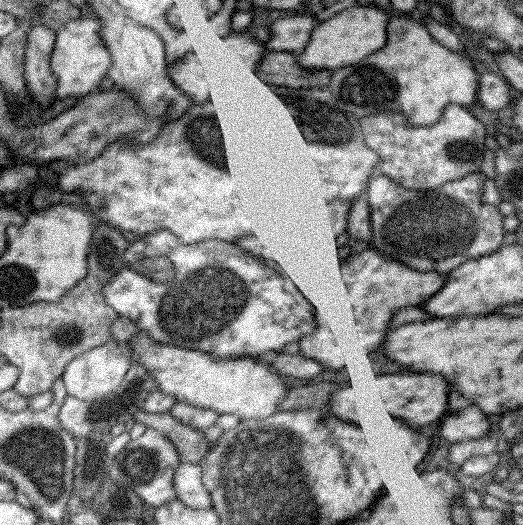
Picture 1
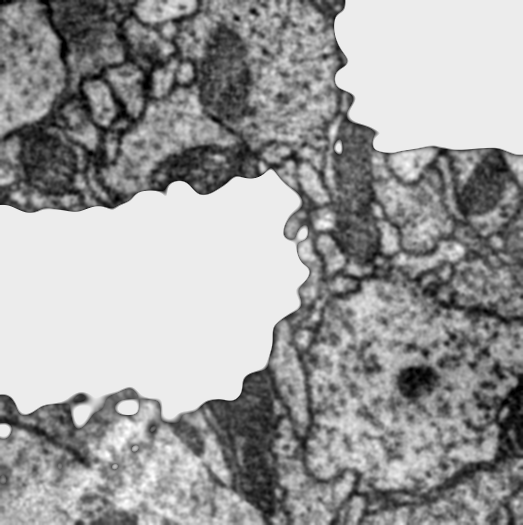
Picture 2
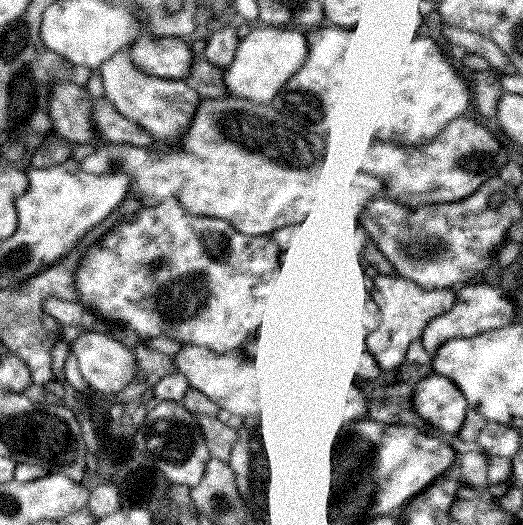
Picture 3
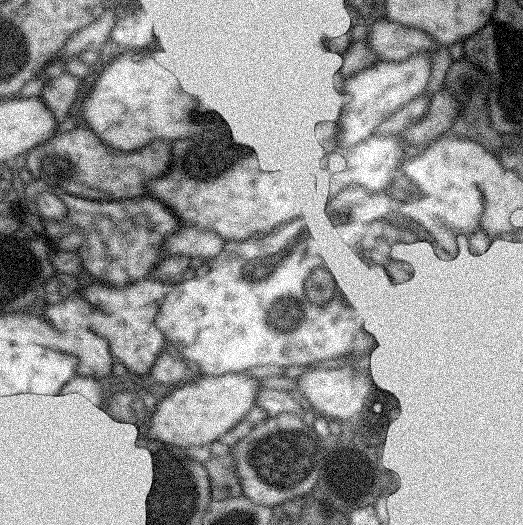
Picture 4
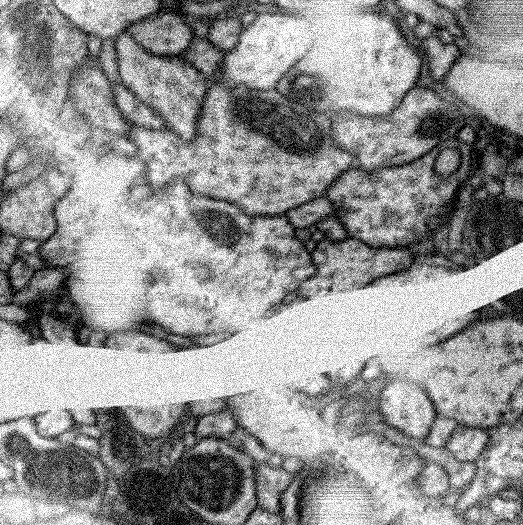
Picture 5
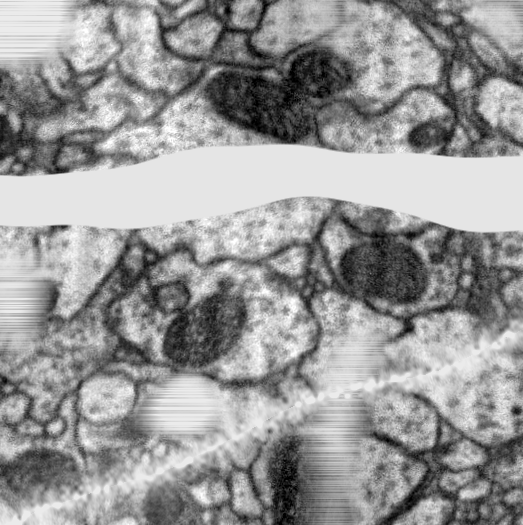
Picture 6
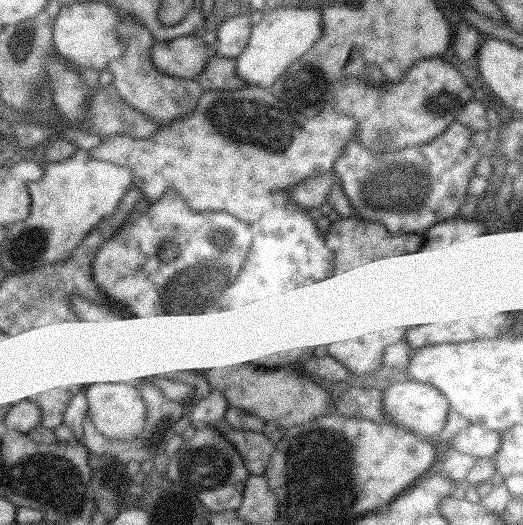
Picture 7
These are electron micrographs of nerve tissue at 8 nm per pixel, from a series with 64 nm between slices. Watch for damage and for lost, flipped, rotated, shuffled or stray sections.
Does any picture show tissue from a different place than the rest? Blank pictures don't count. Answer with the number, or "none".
2

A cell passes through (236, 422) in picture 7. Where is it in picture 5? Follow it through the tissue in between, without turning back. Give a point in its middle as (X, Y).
(241, 439)

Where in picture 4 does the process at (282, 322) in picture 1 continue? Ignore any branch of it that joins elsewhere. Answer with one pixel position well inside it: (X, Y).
(237, 307)

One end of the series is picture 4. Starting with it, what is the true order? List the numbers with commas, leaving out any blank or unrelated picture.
4, 5, 3, 7, 6, 1

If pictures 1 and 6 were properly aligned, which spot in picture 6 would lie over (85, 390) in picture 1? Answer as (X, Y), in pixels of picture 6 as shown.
(95, 415)

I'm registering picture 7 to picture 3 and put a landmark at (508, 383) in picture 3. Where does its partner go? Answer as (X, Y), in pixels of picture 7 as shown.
(496, 387)

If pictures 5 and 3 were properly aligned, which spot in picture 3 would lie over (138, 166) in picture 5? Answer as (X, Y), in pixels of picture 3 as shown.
(127, 180)

